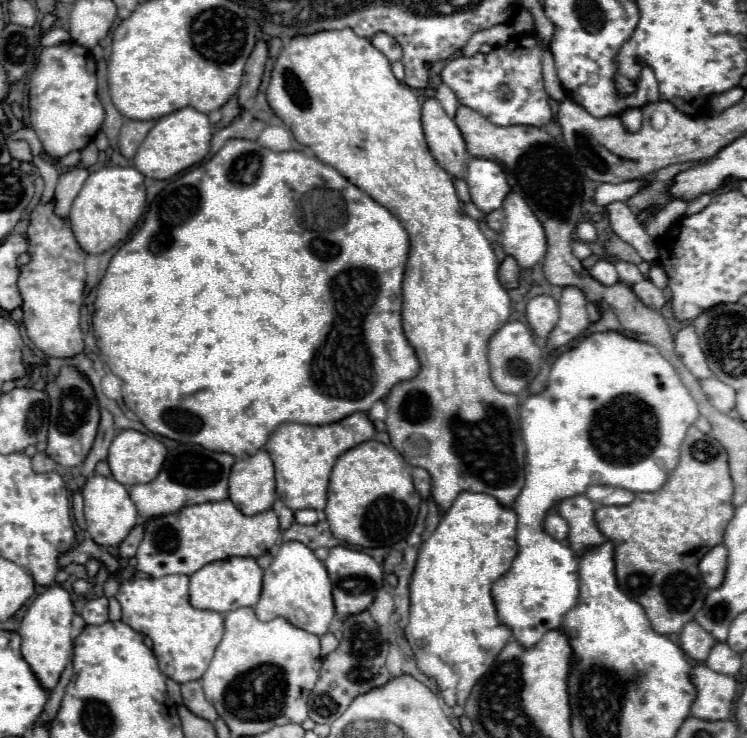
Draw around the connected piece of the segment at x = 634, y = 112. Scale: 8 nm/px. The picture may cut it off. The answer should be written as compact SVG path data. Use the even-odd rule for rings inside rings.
M630 108L628 112L622 114L622 124L626 126L628 132L638 132L642 124L642 112L640 108Z

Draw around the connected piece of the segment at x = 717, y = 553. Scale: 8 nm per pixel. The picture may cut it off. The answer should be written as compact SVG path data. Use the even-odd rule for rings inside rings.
M724 546L712 548L700 562L700 572L704 576L704 582L708 588L718 588L726 574L726 558L728 550Z

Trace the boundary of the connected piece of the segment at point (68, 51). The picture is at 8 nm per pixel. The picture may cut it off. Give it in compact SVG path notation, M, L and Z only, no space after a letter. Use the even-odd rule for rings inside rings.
M76 42L42 48L38 66L30 76L30 120L44 150L54 158L62 158L74 150L82 150L94 140L104 122L104 108L96 96L96 62L90 50Z

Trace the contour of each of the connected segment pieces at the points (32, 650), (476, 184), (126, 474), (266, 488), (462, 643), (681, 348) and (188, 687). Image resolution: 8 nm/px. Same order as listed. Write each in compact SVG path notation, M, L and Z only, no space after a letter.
M52 584L48 586L36 600L28 606L26 616L20 624L20 636L22 636L22 656L38 676L44 688L52 690L58 684L58 678L62 670L66 668L66 662L72 652L72 618L74 618L74 604L70 592L60 586Z
M472 158L466 168L464 180L468 184L472 202L484 214L502 208L502 202L504 202L506 194L510 192L506 174L504 174L502 166L494 160Z
M122 430L110 444L108 464L116 482L134 486L158 476L166 458L166 446L138 430Z
M258 450L254 456L248 456L232 466L230 472L230 500L244 512L246 516L266 512L272 508L276 500L276 484L274 484L274 466L272 458L266 450Z
M462 492L446 510L432 536L424 540L418 550L416 568L410 578L410 622L406 626L406 638L418 668L438 682L440 696L448 706L466 704L472 686L492 666L510 640L510 630L498 622L490 588L494 580L508 572L516 558L516 522L516 512L504 508L494 496Z
M686 326L682 328L678 334L676 334L676 354L678 358L682 360L682 364L698 378L698 380L704 380L708 376L712 376L712 370L708 368L708 362L706 362L706 356L700 348L700 340L694 332L692 326Z
M198 680L194 682L186 682L182 684L182 700L184 700L184 706L194 712L196 716L200 718L206 718L210 722L214 722L218 718L216 710L212 708L212 704L204 698L204 692L202 692L202 684Z

